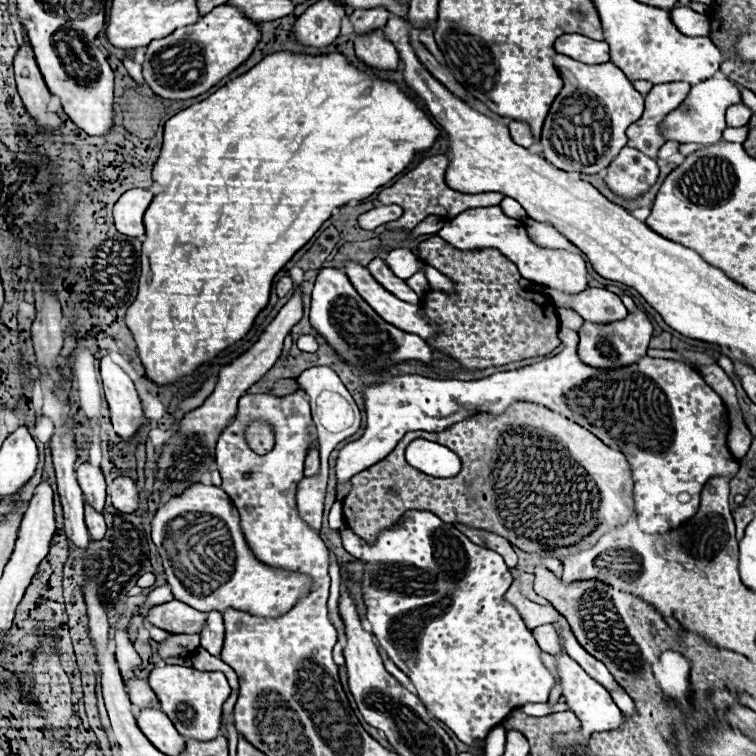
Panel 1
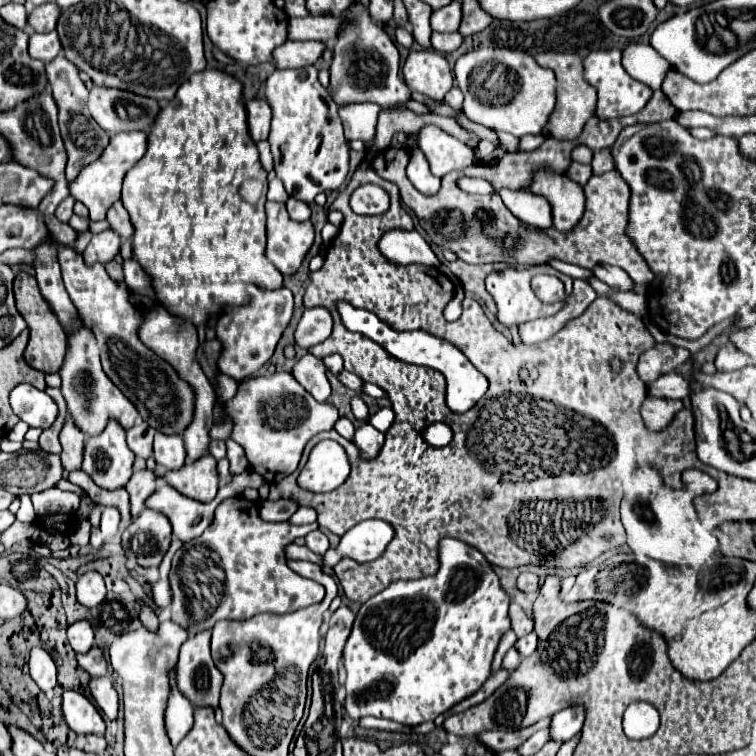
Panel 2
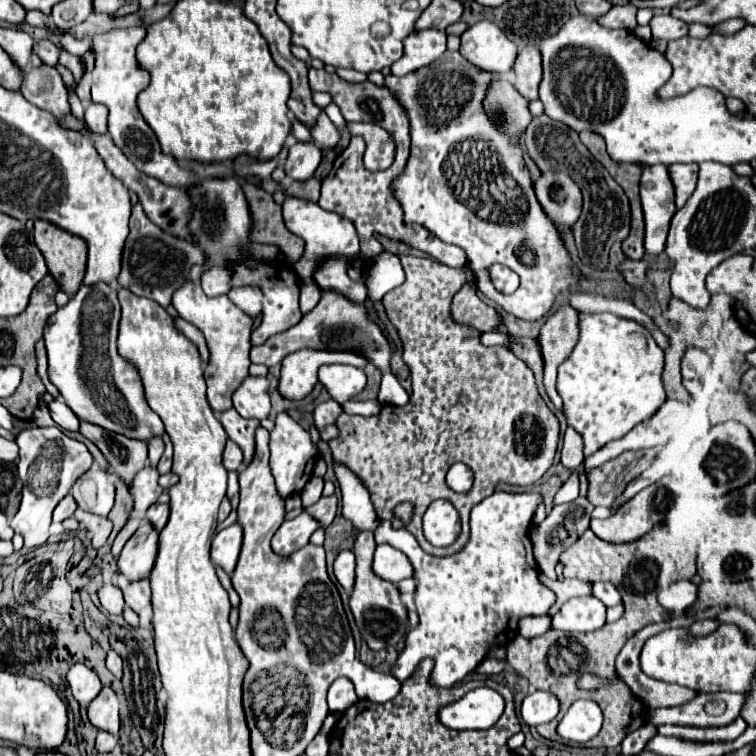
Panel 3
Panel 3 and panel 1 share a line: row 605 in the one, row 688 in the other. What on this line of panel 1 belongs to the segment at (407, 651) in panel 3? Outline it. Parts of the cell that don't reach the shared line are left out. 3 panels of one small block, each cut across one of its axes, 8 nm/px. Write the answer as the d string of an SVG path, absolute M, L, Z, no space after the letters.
M420 510L408 511L394 528L383 530L374 544L360 540L346 522L339 531L346 552L368 562L362 594L374 636L394 646L402 662L397 666L416 686L418 698L458 740L474 748L474 740L486 738L520 704L548 702L556 678L542 664L540 648L516 608L504 602L512 576L500 554L476 546L458 528L444 524L432 512Z

